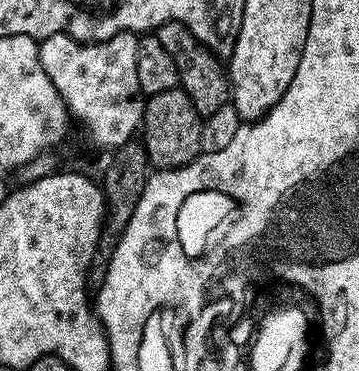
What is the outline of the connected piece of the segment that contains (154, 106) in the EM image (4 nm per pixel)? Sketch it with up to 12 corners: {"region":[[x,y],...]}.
{"region":[[180,87],[146,97],[141,143],[155,170],[203,152],[204,117]]}

